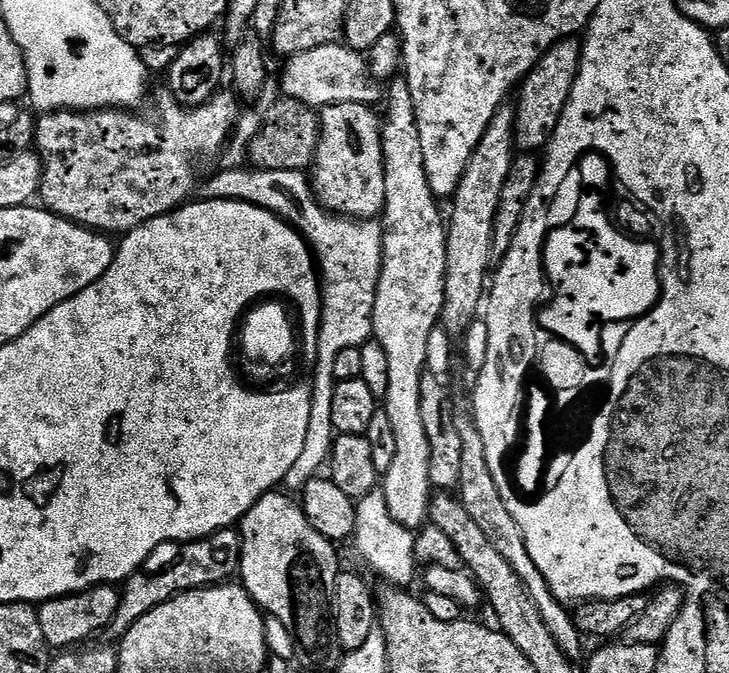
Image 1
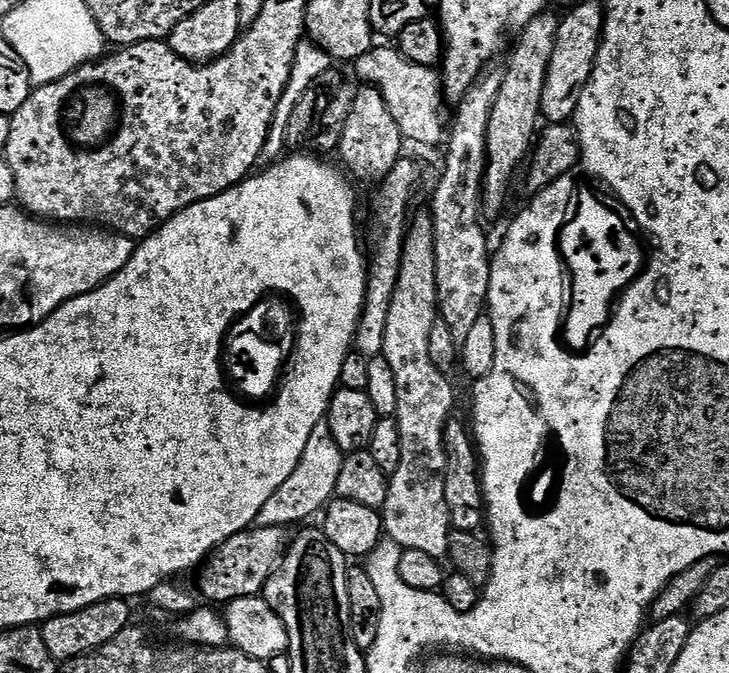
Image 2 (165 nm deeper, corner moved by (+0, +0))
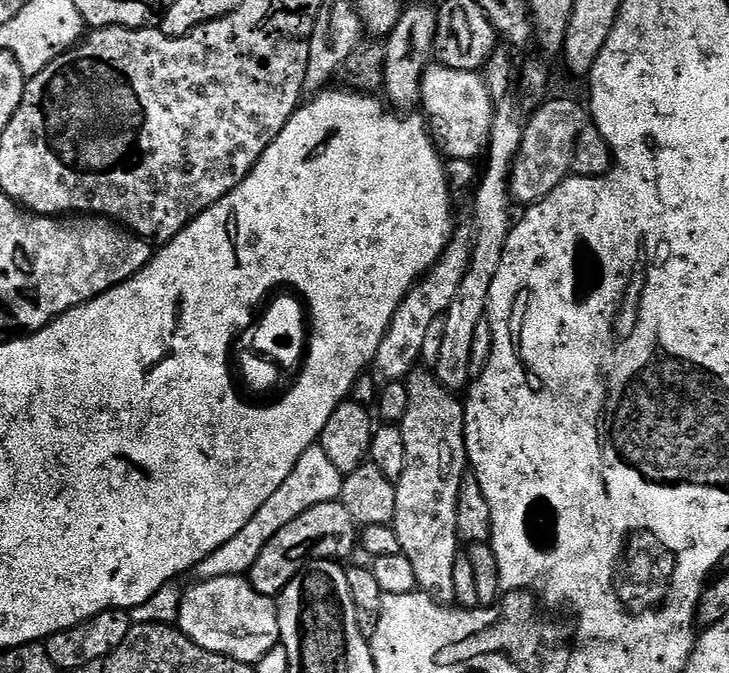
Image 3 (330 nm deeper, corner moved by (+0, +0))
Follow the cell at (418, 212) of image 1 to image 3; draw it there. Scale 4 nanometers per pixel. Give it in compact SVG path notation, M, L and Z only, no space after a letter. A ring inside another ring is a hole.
M428 370L412 372L406 381L410 406L398 427L406 441L406 470L396 485L394 529L403 555L410 558L421 592L448 606L455 601L454 562L462 548L458 530L460 487L469 471L464 441L464 405Z

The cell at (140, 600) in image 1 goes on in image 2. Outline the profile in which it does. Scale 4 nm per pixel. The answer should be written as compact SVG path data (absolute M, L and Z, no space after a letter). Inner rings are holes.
M251 527L234 534L219 544L199 569L198 592L209 605L226 606L238 598L250 598L263 593L268 579L276 573L290 543L288 528Z

